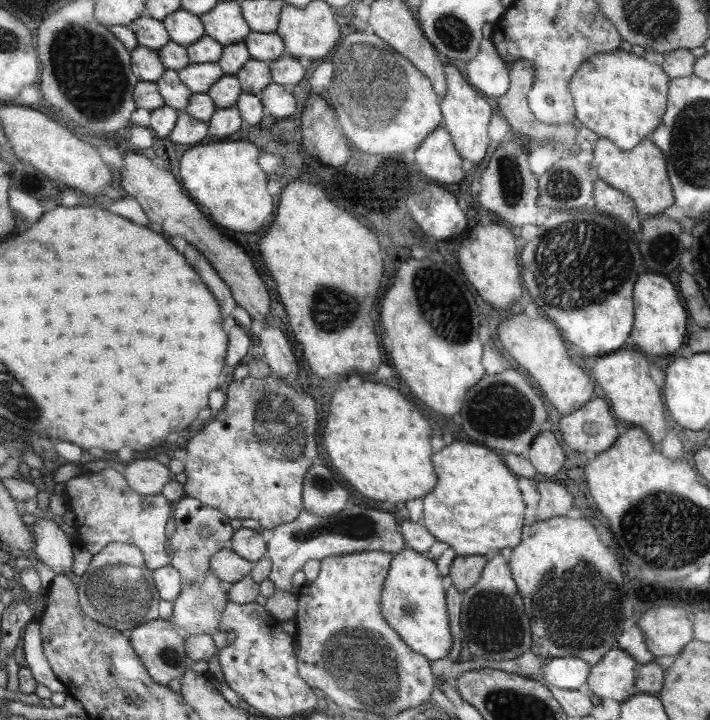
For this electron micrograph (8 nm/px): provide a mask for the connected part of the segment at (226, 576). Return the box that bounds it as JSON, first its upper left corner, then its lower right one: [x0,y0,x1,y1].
[209,549,253,585]

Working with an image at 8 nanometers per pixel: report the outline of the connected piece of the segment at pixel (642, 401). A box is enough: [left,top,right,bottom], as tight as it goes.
[590,350,666,443]

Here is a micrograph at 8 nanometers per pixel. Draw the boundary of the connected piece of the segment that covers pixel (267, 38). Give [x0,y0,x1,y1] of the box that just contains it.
[244,31,288,63]

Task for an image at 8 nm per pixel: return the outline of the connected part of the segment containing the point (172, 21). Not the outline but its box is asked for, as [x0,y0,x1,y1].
[161,9,205,47]

